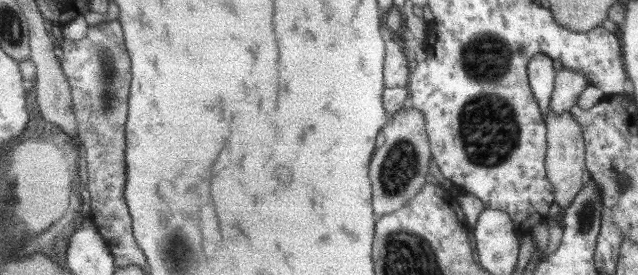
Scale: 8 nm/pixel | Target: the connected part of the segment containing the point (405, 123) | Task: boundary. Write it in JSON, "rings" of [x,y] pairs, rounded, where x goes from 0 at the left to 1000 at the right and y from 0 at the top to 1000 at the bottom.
{"rings":[[[632,393],[619,411],[618,436],[602,458],[603,516],[594,535],[591,567],[582,589],[582,647],[585,647],[585,749],[588,778],[600,789],[635,756],[641,727],[652,716],[669,669],[672,596],[680,593],[679,545],[669,480],[669,440],[665,411],[647,393]]]}

